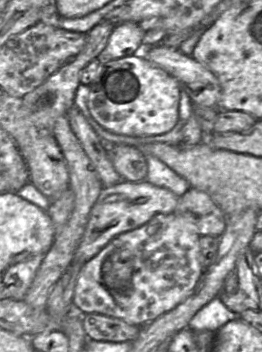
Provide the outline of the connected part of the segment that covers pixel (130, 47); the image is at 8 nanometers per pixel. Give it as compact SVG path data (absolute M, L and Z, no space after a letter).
M127 21L115 25L99 59L119 59L143 50L143 33L138 23Z

